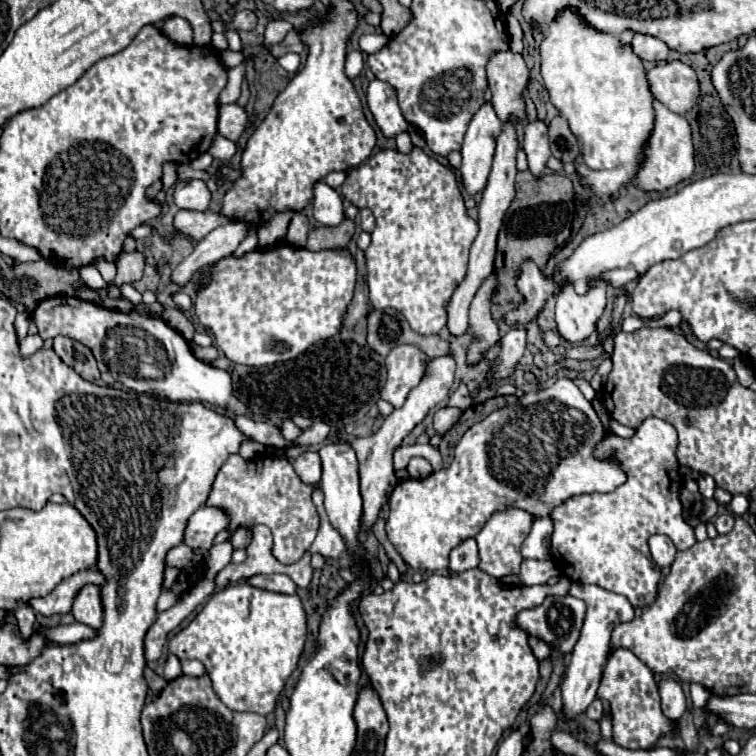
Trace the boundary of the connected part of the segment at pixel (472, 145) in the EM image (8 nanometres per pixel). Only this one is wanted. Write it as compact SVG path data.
M484 103L472 117L462 145L460 179L466 193L472 197L486 187L500 131L502 121L498 119L492 103Z

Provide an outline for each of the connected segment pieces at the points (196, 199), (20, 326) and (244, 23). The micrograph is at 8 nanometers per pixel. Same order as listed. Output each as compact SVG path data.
M200 179L178 181L174 185L174 203L178 205L178 209L206 211L210 205L210 191Z
M20 309L20 313L18 313L18 317L16 317L16 333L18 333L18 339L24 339L26 337L26 333L28 333L28 323L30 323L30 315L24 311L24 309Z
M238 11L232 21L226 25L226 29L234 29L234 31L250 31L256 27L256 15L254 11Z

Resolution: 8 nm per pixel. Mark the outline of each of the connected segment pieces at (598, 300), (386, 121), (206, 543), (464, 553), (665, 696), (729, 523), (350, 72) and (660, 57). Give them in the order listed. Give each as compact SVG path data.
M592 281L586 295L572 291L572 285L564 285L556 299L556 325L558 333L568 343L580 343L588 339L606 307L604 281Z
M380 79L370 81L366 99L368 99L368 109L374 115L374 121L380 127L380 131L384 133L384 137L394 139L396 135L400 135L402 131L408 129L408 123L400 113L400 107L396 101L396 91L392 85L388 85Z
M200 507L188 519L184 545L192 549L210 549L214 537L228 525L228 515L218 507Z
M466 539L462 545L452 549L450 553L450 571L462 573L468 569L474 569L478 565L478 547L474 539Z
M662 679L660 681L660 697L662 697L662 713L670 721L678 721L686 711L686 699L682 687L676 679Z
M728 513L728 515L718 515L716 521L714 521L714 525L716 525L716 531L718 531L718 533L730 533L732 527L734 527L734 515L732 515L732 513Z
M350 51L348 57L346 57L346 75L350 79L354 79L362 71L362 65L364 65L362 51Z
M634 35L632 39L632 51L642 59L642 61L664 61L668 57L668 45L656 37L650 35Z

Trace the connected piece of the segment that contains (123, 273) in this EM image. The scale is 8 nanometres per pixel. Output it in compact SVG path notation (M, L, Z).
M126 253L126 259L116 261L118 275L112 281L112 285L122 285L122 283L132 283L142 277L144 271L144 255L142 253Z

